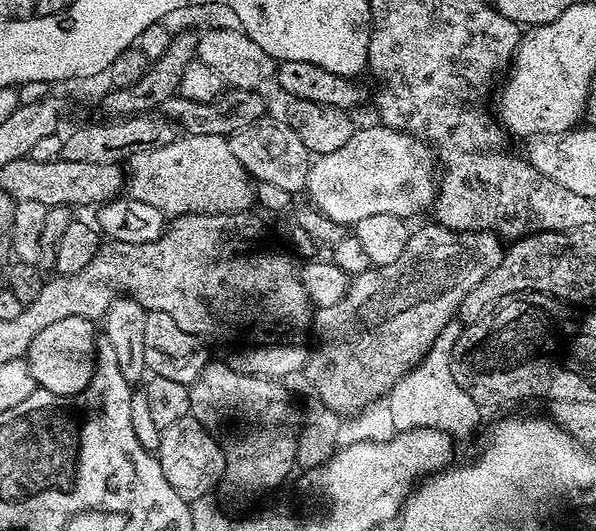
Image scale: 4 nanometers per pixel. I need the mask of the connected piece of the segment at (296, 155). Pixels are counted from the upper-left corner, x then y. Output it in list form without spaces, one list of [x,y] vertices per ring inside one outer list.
[[[266,115],[261,120],[251,123],[251,127],[243,127],[243,131],[235,131],[229,138],[229,146],[235,159],[243,163],[254,182],[271,183],[283,191],[294,195],[300,194],[309,183],[309,166],[311,154],[299,135],[289,126],[288,120],[276,121],[272,115]]]

